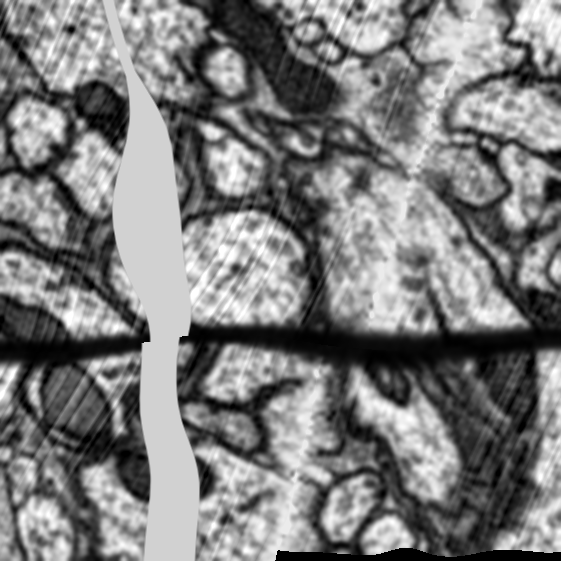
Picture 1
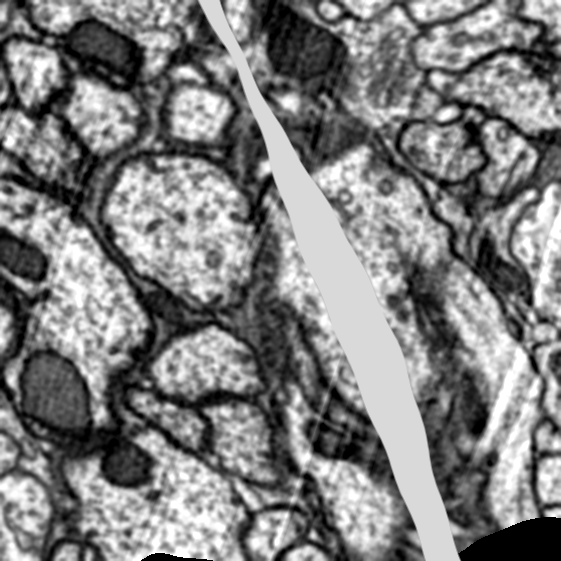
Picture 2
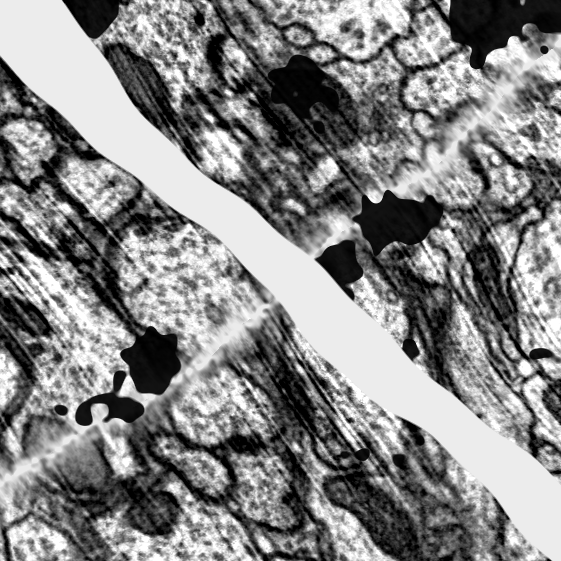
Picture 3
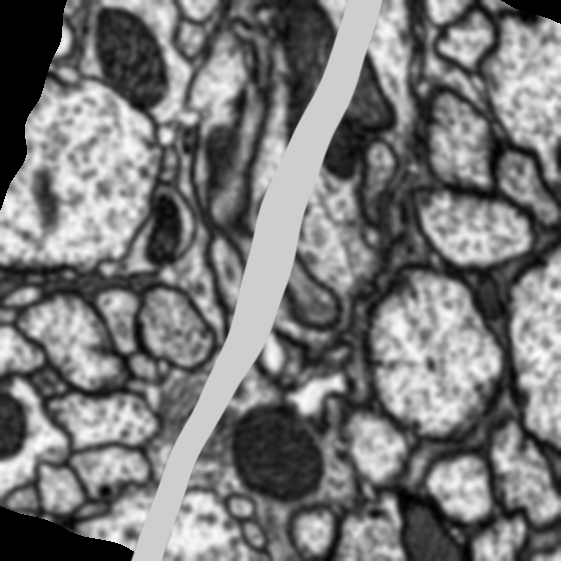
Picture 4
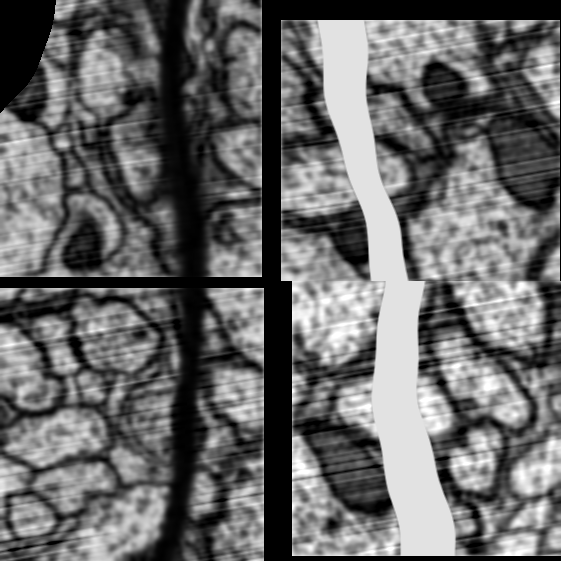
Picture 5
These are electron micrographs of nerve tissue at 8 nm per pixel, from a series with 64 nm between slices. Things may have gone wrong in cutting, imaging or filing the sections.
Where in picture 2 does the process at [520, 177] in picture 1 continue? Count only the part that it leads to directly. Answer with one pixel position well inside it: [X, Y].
[511, 162]

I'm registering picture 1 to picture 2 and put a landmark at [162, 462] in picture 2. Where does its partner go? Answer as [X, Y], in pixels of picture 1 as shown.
[232, 477]

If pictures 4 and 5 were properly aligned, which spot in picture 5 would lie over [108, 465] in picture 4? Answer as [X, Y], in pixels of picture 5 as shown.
[74, 482]

